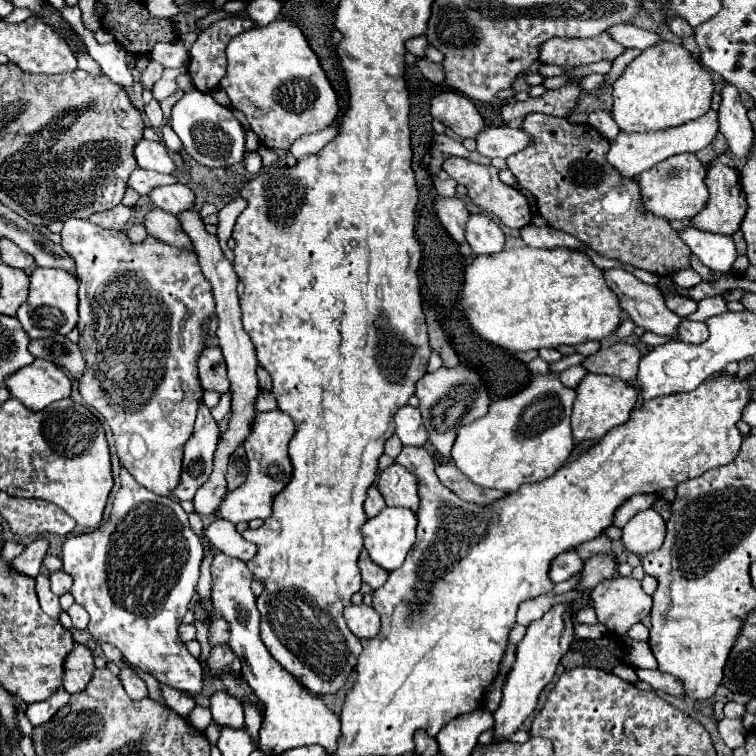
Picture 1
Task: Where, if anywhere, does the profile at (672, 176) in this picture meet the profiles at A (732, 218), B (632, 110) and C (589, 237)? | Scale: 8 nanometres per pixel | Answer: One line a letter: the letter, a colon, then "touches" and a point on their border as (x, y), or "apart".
A: touches (708, 194)
B: apart
C: touches (646, 207)

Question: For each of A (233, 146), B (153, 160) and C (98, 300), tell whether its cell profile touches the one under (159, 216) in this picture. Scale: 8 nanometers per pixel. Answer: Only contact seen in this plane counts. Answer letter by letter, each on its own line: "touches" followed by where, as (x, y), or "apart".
A: apart
B: apart
C: touches (170, 245)

